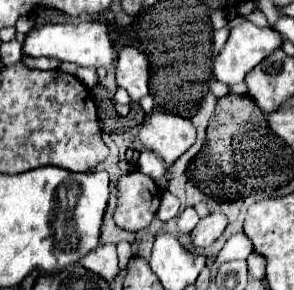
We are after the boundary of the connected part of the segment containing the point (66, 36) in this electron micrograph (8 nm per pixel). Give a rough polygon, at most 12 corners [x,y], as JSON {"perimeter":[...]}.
{"perimeter":[[103,22],[47,24],[23,52],[77,66],[113,64]]}

